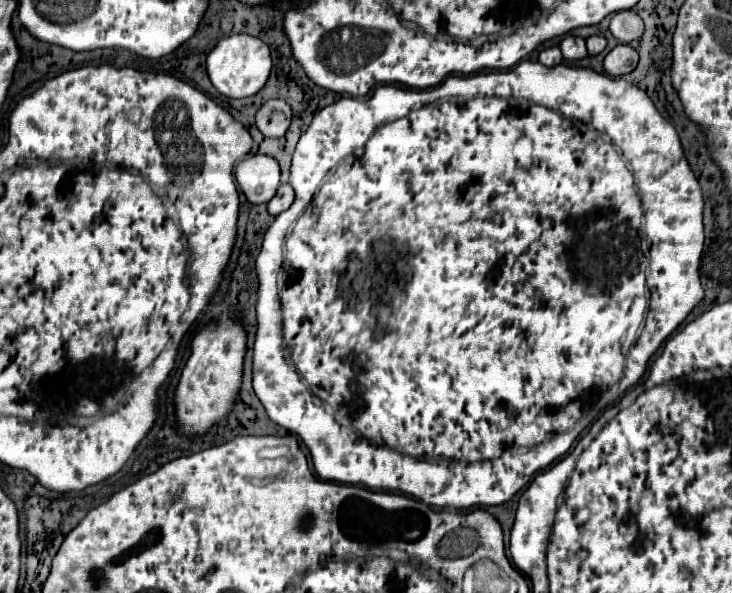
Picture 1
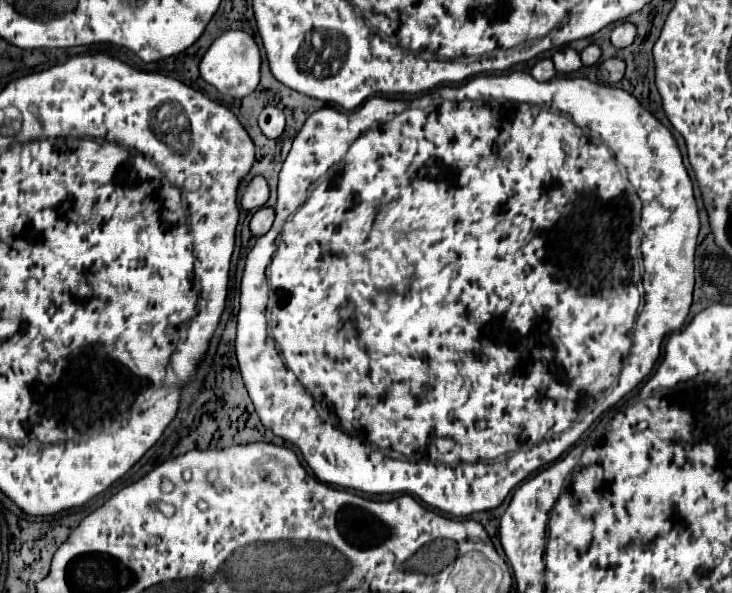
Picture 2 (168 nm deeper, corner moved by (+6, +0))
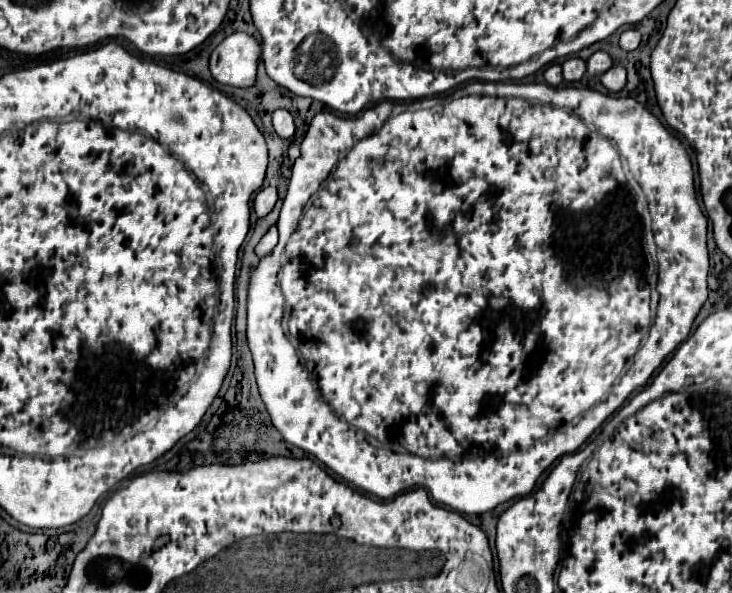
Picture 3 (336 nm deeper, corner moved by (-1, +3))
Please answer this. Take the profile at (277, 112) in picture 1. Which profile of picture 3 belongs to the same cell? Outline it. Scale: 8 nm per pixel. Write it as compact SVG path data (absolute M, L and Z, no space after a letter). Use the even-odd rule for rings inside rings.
M276 109L272 113L272 125L280 137L292 137L294 135L294 119L286 109Z

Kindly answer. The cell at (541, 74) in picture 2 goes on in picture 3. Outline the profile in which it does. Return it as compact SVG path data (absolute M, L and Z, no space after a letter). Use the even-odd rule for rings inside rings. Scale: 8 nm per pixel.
M558 63L548 65L546 71L544 71L544 79L546 79L548 85L554 85L554 87L560 85L562 83L562 67Z

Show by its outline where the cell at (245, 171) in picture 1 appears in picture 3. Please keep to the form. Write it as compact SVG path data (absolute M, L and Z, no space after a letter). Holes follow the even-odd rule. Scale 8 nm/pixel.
M264 187L264 189L260 189L256 193L256 197L254 197L254 211L256 211L256 215L258 217L268 215L272 211L272 207L274 207L276 201L278 201L276 187Z

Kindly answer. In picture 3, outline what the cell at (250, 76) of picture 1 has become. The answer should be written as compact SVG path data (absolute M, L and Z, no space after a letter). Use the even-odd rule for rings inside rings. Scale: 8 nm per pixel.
M248 33L228 35L210 55L210 73L218 83L252 87L262 57L260 43Z

